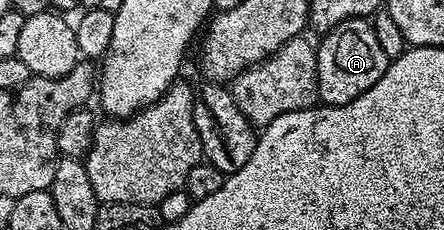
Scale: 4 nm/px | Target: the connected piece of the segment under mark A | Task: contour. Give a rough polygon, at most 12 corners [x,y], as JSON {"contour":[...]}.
{"contour":[[371,23],[316,44],[319,103],[345,104],[388,75]]}

